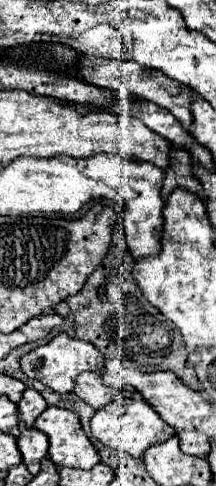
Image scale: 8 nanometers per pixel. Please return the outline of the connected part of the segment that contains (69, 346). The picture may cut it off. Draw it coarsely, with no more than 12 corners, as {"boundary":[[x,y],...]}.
{"boundary":[[59,333],[19,359],[29,379],[69,393],[83,371],[103,371],[95,345]]}

